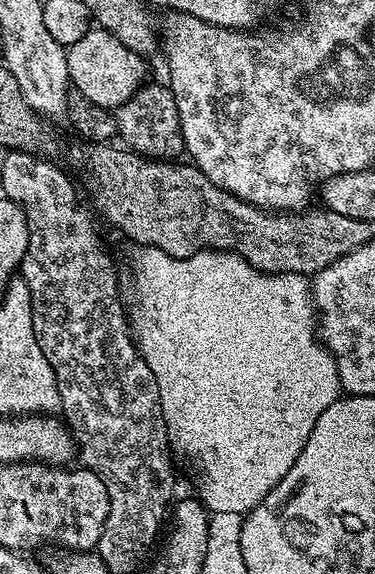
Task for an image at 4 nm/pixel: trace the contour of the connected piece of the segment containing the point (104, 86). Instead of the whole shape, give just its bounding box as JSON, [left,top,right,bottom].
[66,27,147,109]

